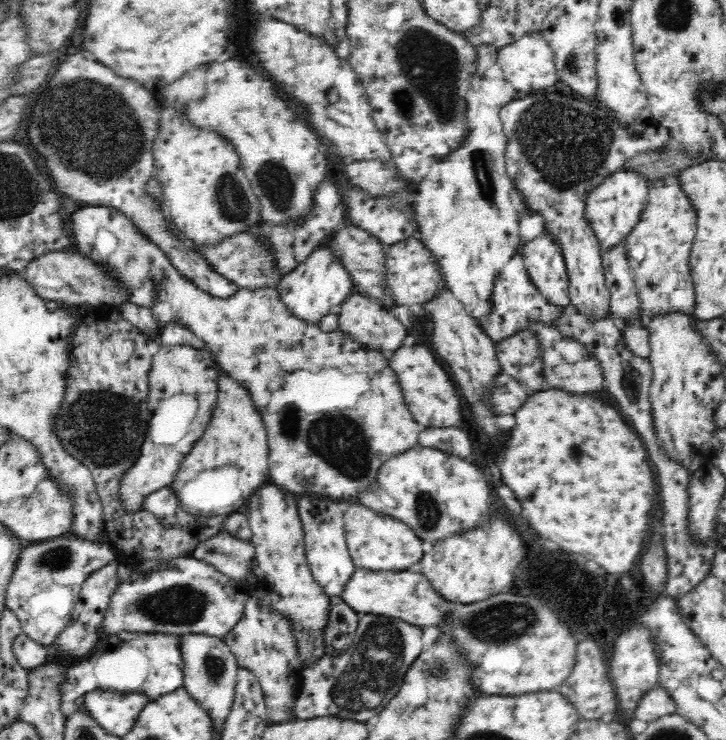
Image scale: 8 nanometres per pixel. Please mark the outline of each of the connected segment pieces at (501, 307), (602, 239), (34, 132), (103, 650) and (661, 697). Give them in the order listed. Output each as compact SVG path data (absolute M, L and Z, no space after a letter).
M520 252L512 256L508 264L499 272L492 294L492 303L494 303L494 312L481 327L495 344L527 330L533 323L554 327L563 312L563 307L550 303L532 282Z
M620 169L609 174L602 184L596 186L588 194L586 217L590 219L590 225L596 231L596 237L602 246L602 251L624 240L627 234L630 234L638 224L648 202L649 185L650 182L640 171Z
M86 53L67 55L56 68L56 72L38 86L32 93L34 104L28 113L24 136L30 136L32 146L40 150L56 185L68 198L88 202L90 206L112 206L120 209L133 224L157 244L180 271L180 274L195 284L202 292L214 298L230 298L237 291L237 286L214 272L201 254L184 245L165 228L164 213L143 189L146 181L153 176L152 141L160 128L160 104L156 98L144 90L138 82L118 76L110 67L103 65Z
M120 631L114 635L103 636L99 644L93 650L91 657L79 664L72 664L61 674L61 681L57 684L59 692L59 706L66 706L68 702L74 702L87 692L96 689L116 690L120 692L142 691L152 698L170 694L180 687L184 687L184 659L180 650L181 636L156 632Z
M656 684L638 699L630 713L633 719L649 723L664 715L676 713L676 705L668 691L662 685Z

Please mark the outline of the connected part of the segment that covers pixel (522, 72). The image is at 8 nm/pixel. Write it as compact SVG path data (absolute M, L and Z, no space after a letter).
M540 30L523 34L520 38L514 40L514 42L499 47L495 61L501 69L505 80L516 91L530 94L532 90L552 90L554 84L559 80L554 51L548 44L548 41L544 39L544 35Z

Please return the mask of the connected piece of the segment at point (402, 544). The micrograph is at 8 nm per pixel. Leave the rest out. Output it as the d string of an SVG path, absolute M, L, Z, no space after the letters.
M361 504L350 505L344 512L343 521L349 555L353 560L353 564L356 565L357 568L370 571L408 570L412 564L420 562L420 560L422 560L422 556L428 554L428 550L424 552L424 548L428 548L428 544L426 544L426 546L422 546L422 540L416 536L416 532L414 532L410 526L406 526L406 524L400 522L394 517L388 518L388 515L380 516L377 512L366 508Z

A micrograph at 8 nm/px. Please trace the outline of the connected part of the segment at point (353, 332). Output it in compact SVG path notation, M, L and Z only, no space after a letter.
M364 291L348 295L348 298L336 310L338 311L339 331L350 334L356 343L370 346L380 352L398 350L408 334L406 326L396 316L392 316L389 309Z

